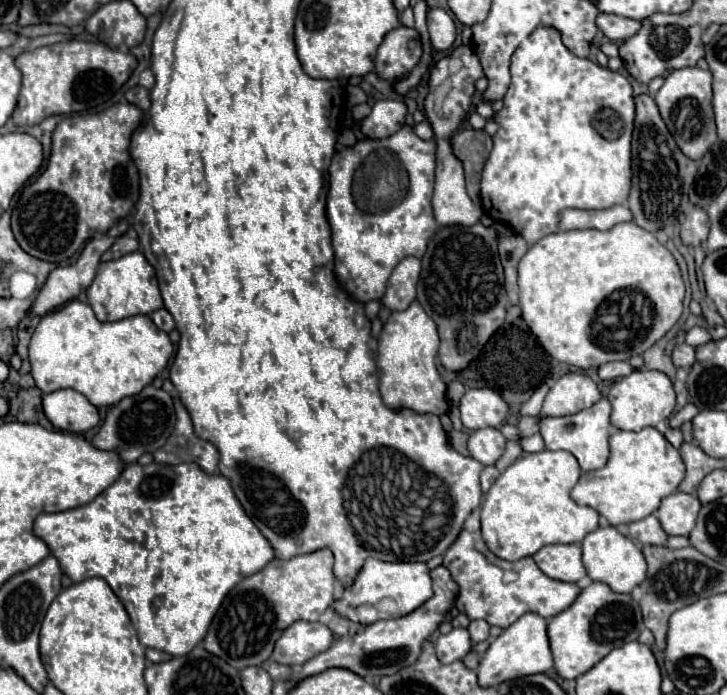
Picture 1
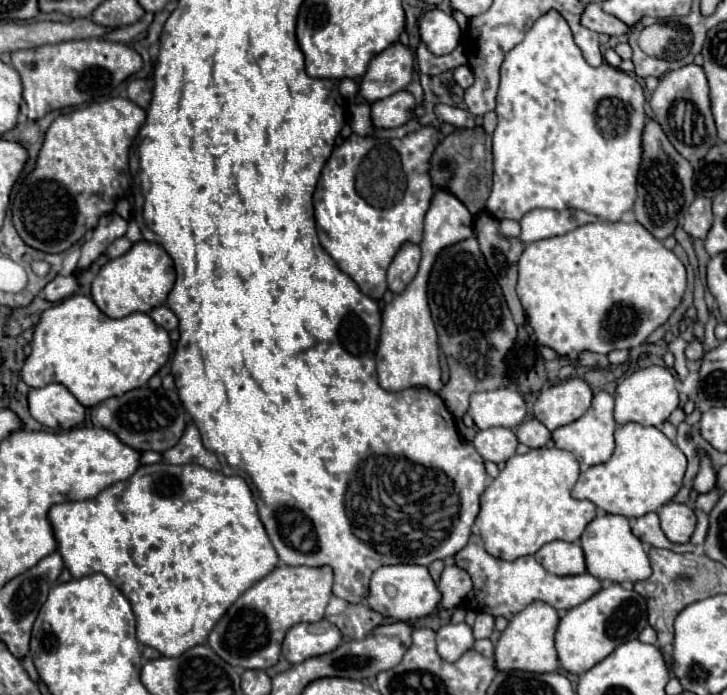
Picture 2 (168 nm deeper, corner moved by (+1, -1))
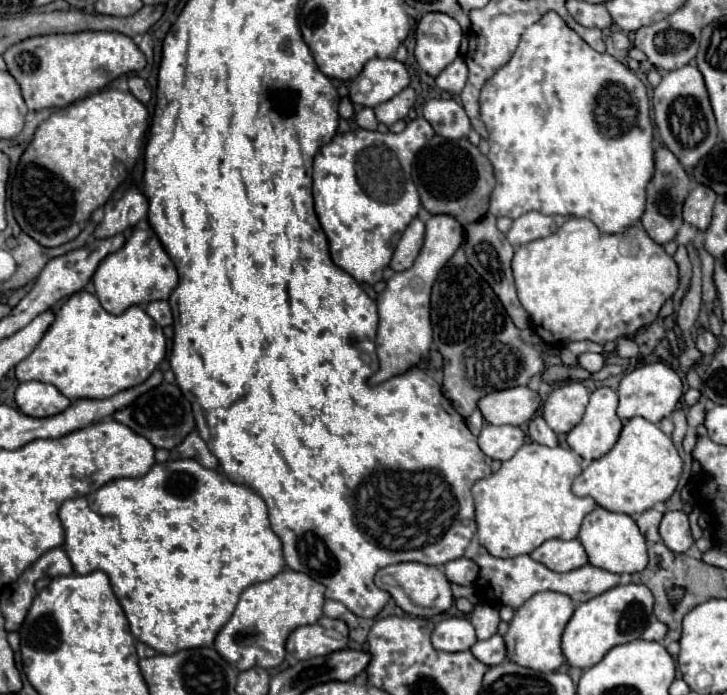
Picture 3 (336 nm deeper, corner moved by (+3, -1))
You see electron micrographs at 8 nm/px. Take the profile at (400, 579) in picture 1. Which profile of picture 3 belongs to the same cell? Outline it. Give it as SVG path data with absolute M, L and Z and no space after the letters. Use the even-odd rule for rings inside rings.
M401 562L401 564L391 564L383 570L377 572L375 584L383 590L387 590L397 606L401 606L407 614L421 616L421 618L431 618L437 616L453 606L453 592L451 592L451 582L447 576L437 568L437 566L427 566L421 562Z

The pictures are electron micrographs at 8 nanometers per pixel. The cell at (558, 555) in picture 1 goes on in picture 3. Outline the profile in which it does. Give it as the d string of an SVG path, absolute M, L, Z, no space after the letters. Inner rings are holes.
M555 538L545 540L539 548L531 552L531 558L535 562L545 564L553 572L571 572L587 564L587 554L577 538L569 542L555 540Z

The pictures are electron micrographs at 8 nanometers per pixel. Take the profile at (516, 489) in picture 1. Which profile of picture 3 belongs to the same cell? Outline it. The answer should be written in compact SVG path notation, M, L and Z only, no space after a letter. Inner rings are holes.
M537 442L523 444L513 458L505 460L497 472L491 476L477 480L473 484L473 498L477 508L477 540L487 548L491 556L497 558L513 558L519 554L531 554L539 544L551 538L573 540L579 534L579 526L583 518L595 508L593 498L579 498L571 492L571 484L575 476L581 472L579 456L569 448L549 448Z

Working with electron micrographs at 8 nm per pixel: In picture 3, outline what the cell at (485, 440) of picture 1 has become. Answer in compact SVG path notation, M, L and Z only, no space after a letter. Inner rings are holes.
M487 424L479 434L479 446L493 460L509 460L525 442L525 432L517 426Z

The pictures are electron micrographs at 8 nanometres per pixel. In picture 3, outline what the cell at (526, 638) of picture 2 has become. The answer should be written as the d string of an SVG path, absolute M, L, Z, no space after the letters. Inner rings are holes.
M539 592L531 596L517 612L515 618L509 624L509 632L505 634L507 644L507 656L515 664L523 664L525 668L537 670L537 672L553 672L563 662L563 650L561 650L561 634L571 620L575 612L575 604L567 594L561 592Z

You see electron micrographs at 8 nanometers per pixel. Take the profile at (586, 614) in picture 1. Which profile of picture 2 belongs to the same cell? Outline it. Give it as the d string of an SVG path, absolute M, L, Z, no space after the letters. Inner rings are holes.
M609 584L583 604L563 612L555 632L555 650L559 662L569 674L583 674L597 662L601 662L605 656L609 656L617 646L639 638L645 626L645 600L635 590L625 590L621 584Z

